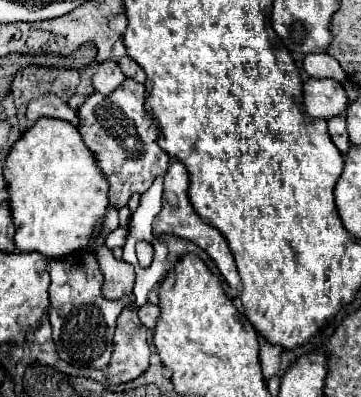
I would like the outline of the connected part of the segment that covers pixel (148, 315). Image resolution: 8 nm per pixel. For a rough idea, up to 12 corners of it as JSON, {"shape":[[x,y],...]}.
{"shape":[[146,303],[138,309],[144,327],[154,329],[160,315],[158,305]]}

